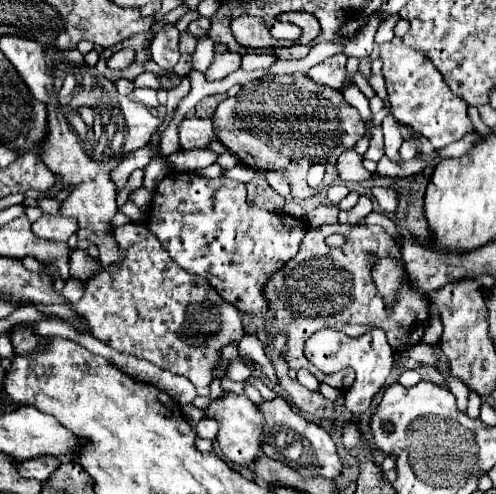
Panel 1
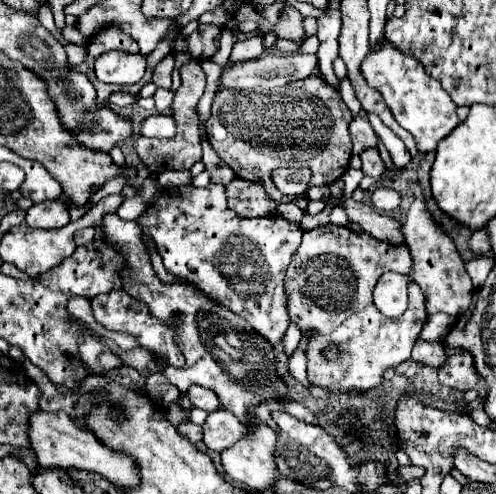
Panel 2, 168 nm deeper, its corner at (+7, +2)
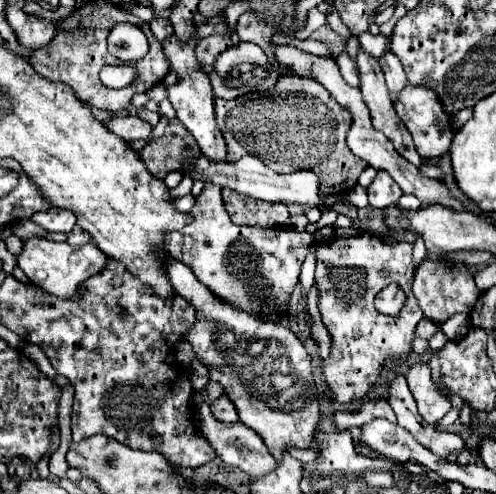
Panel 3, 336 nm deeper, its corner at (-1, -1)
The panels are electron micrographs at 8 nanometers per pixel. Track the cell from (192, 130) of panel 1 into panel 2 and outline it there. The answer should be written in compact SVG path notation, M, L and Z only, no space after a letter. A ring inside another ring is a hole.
M152 115L142 123L140 133L144 137L172 139L176 135L176 121L172 115Z

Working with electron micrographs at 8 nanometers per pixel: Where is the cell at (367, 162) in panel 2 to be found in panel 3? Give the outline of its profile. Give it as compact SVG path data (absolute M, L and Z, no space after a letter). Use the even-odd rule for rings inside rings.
M378 172L376 180L368 188L368 196L370 196L372 208L384 208L384 204L398 202L398 198L402 196L402 190L386 172Z

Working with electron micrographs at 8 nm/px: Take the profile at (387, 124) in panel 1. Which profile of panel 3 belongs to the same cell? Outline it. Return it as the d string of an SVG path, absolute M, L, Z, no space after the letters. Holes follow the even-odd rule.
M436 258L436 260L424 260L420 264L420 268L416 270L414 276L414 284L412 284L412 292L418 300L418 306L422 308L424 316L434 320L448 320L450 316L458 314L458 312L472 312L480 290L474 284L474 276L470 274L470 270L466 266L450 266L444 258Z

